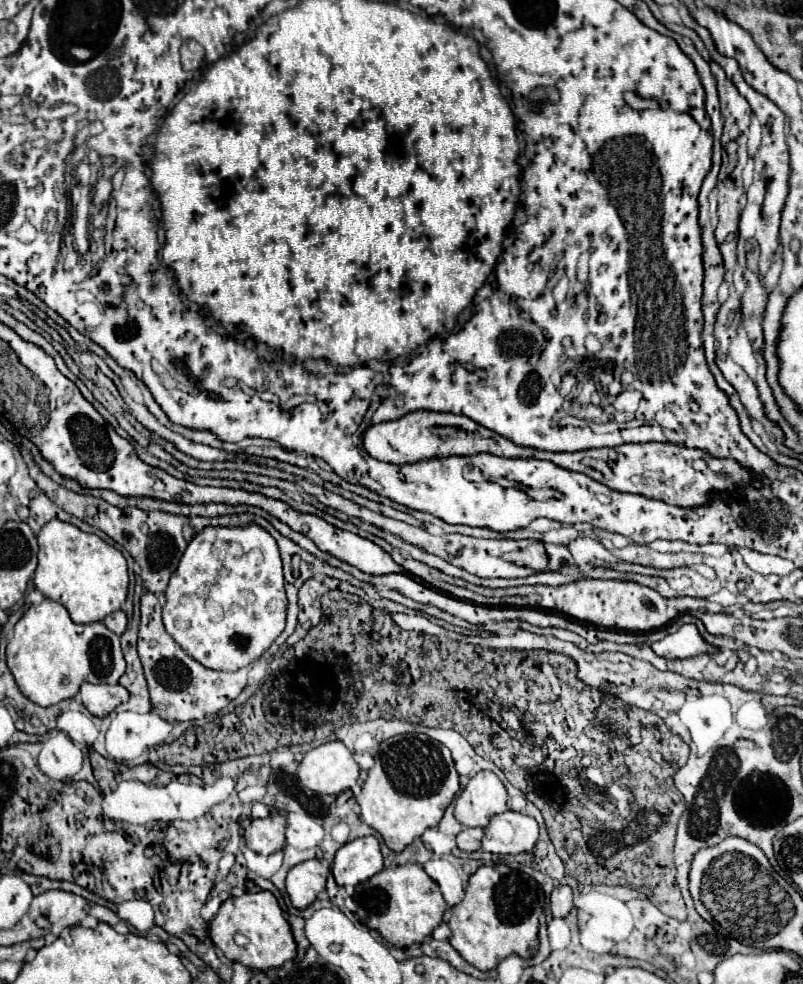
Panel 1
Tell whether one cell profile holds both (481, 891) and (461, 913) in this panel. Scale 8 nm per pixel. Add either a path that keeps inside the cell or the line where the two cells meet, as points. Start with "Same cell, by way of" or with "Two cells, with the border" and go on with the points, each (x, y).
Same cell, by way of (469, 903)

